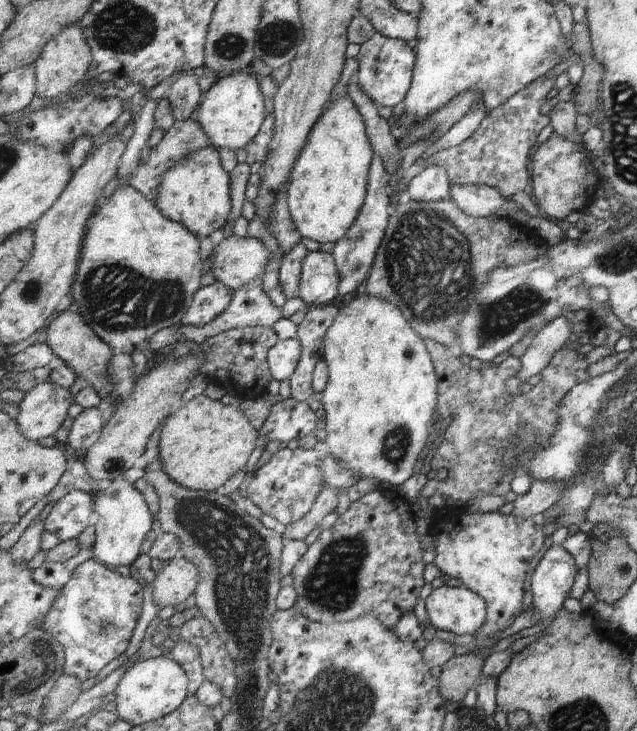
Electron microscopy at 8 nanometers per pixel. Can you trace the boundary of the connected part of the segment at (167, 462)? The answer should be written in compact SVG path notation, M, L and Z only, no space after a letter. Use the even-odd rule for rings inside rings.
M199 395L169 417L160 434L159 452L165 472L180 486L193 491L222 491L239 472L245 471L260 432L234 405ZM256 441L256 442L255 442Z

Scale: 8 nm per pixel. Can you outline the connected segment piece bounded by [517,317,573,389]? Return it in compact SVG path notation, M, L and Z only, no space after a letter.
M559 317L553 322L540 329L532 339L532 344L527 348L522 361L521 374L517 376L520 379L520 388L526 389L527 382L532 376L541 375L545 368L549 367L555 354L562 350L563 346L569 342L573 336L571 324L567 318Z

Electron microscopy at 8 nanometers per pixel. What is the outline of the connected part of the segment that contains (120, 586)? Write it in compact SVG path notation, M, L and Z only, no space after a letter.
M90 560L79 565L73 578L62 588L62 594L48 612L42 628L52 634L62 645L66 652L64 674L76 676L81 682L91 680L99 674L111 660L119 658L133 638L133 630L137 620L143 612L143 593L145 585L137 578L125 578L112 568L107 568L101 562Z

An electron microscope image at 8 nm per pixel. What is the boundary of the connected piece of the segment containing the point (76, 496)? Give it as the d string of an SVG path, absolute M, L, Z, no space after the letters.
M71 491L53 504L44 522L44 530L53 532L59 540L78 539L95 523L94 496L84 491Z

